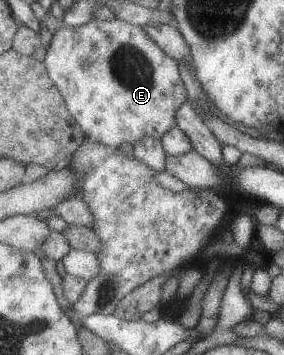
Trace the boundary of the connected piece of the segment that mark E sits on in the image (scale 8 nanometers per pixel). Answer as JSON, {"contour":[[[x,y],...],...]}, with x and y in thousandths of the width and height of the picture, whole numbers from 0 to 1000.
{"contour":[[[401,51],[384,59],[335,56],[320,59],[306,70],[225,76],[190,93],[187,115],[169,132],[169,149],[155,175],[165,180],[173,211],[180,223],[201,237],[201,245],[215,254],[215,268],[225,268],[229,285],[239,290],[243,313],[254,313],[257,330],[285,349],[292,369],[303,375],[306,392],[324,403],[345,400],[363,408],[384,408],[398,417],[415,417],[433,403],[461,403],[475,408],[482,397],[496,397],[504,386],[546,386],[546,392],[570,392],[574,380],[595,369],[595,363],[623,355],[623,335],[616,335],[616,318],[623,307],[662,285],[662,256],[644,234],[644,217],[637,217],[634,177],[595,161],[581,149],[577,138],[567,138],[542,110],[532,110],[525,93],[504,76],[468,70],[454,59],[440,59],[426,51]]]}

